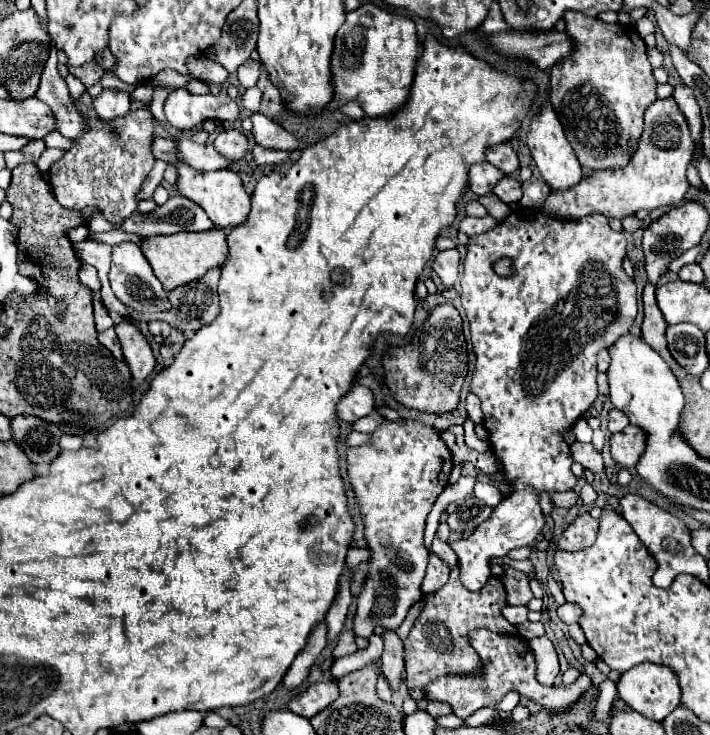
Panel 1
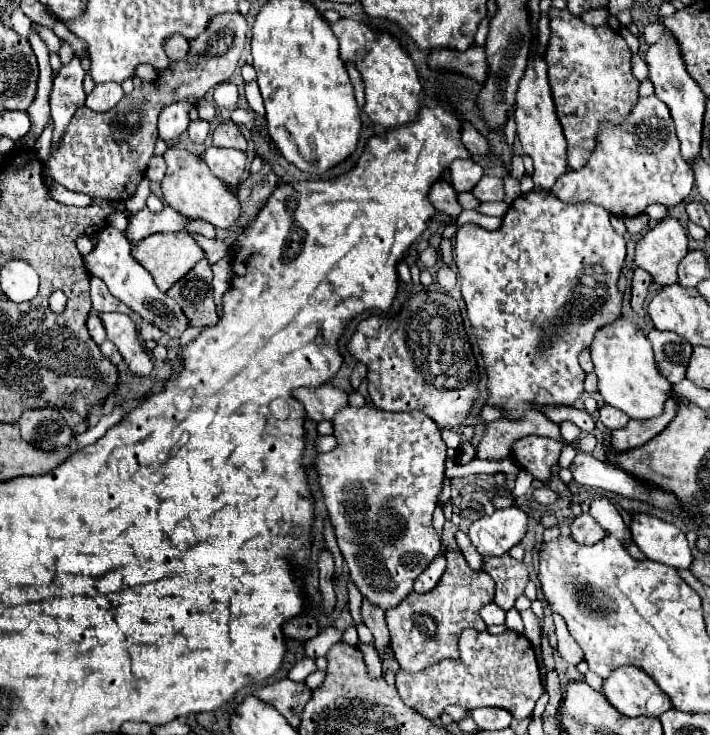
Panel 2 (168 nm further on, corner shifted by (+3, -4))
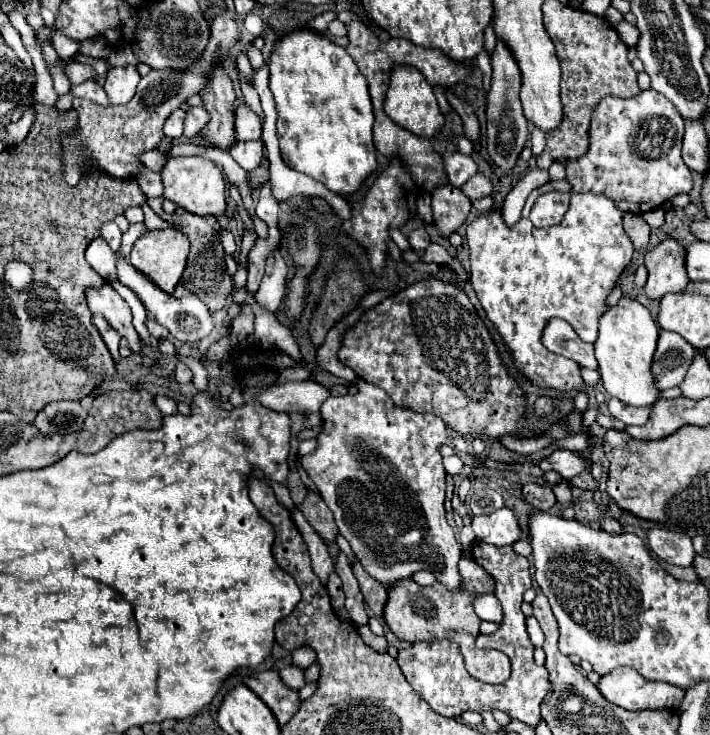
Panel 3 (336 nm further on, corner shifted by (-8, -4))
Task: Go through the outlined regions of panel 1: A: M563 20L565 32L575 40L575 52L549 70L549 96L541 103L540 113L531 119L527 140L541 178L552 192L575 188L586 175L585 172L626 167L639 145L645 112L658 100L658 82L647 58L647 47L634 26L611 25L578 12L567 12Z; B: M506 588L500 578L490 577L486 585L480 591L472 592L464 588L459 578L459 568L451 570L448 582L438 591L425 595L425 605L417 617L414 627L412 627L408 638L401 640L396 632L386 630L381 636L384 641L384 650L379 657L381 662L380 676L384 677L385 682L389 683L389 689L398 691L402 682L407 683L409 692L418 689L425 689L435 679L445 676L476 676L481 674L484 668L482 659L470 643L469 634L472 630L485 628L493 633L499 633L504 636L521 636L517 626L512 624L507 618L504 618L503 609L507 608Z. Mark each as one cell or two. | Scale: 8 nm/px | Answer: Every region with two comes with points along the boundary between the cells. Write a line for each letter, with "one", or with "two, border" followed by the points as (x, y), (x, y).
A: two, border (548, 99), (577, 161), (585, 171)
B: two, border (403, 640), (404, 661), (405, 681)

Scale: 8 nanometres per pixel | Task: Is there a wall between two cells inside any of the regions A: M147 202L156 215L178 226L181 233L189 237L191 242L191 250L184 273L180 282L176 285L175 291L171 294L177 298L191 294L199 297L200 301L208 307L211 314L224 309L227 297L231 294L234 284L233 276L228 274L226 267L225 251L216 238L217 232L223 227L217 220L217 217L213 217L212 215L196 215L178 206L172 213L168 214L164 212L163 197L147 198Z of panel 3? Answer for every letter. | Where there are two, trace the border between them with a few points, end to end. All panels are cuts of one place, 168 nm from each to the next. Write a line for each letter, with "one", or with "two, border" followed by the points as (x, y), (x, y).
A: one

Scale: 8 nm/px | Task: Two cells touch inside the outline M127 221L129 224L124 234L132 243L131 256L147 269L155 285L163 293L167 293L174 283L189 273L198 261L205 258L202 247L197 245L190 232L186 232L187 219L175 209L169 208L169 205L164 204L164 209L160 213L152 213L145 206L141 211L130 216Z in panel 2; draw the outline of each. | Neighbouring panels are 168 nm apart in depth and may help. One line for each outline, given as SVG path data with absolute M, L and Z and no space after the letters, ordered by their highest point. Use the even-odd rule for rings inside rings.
M164 204L160 213L152 213L145 206L141 211L130 216L128 219L125 235L130 243L138 243L141 239L155 233L179 232L186 230L187 219L175 209Z
M186 230L155 233L141 239L138 243L132 244L131 256L144 269L147 269L159 291L167 293L174 283L177 283L179 279L189 273L198 261L205 258L204 250L197 244L191 237L190 232L186 232Z

